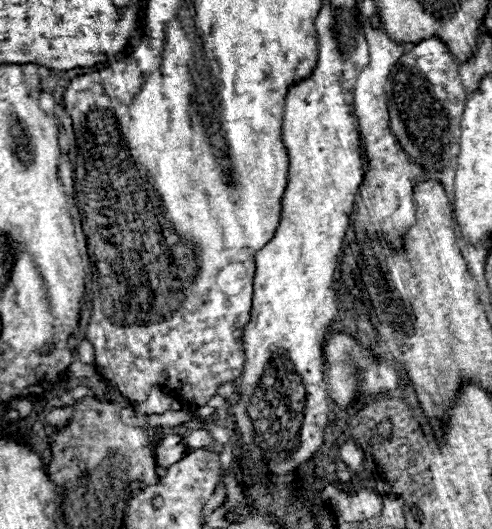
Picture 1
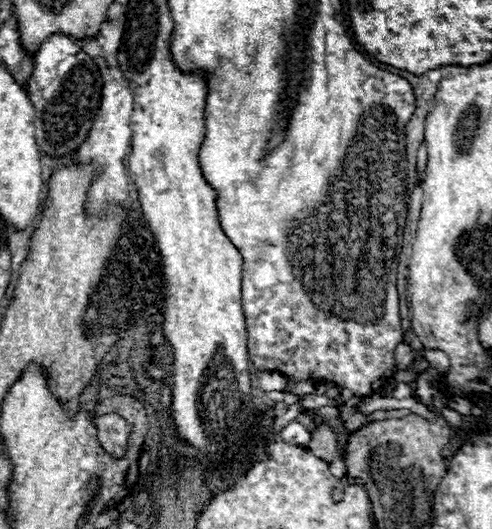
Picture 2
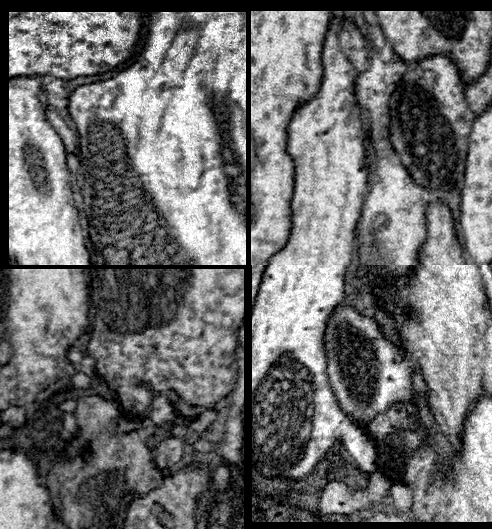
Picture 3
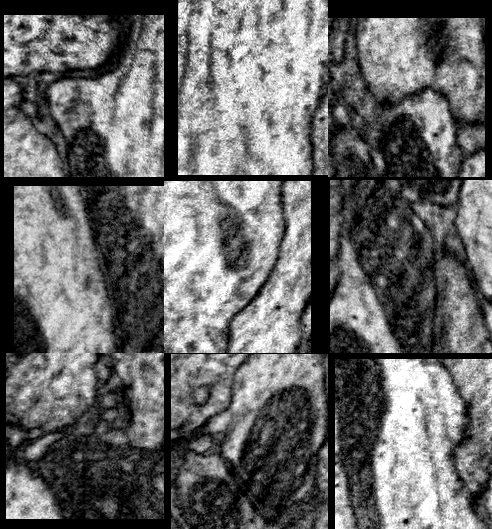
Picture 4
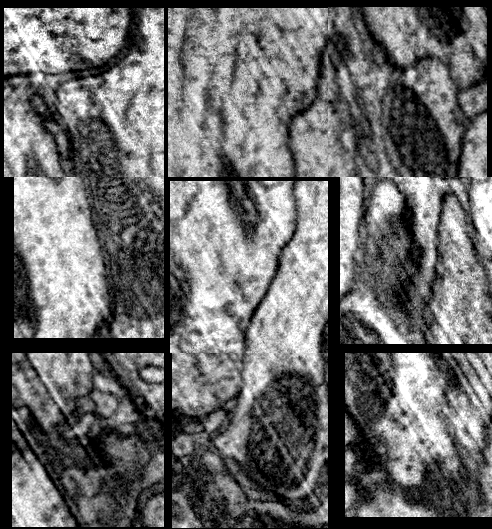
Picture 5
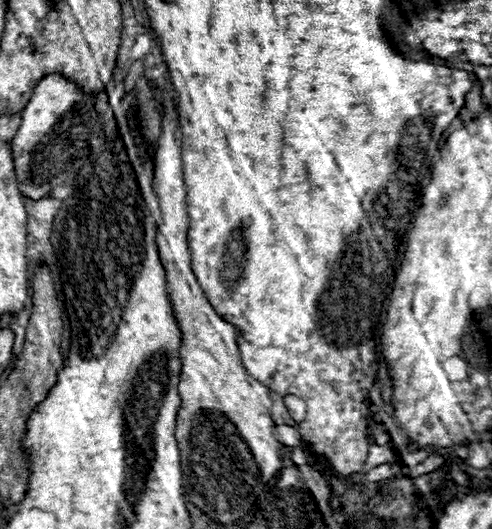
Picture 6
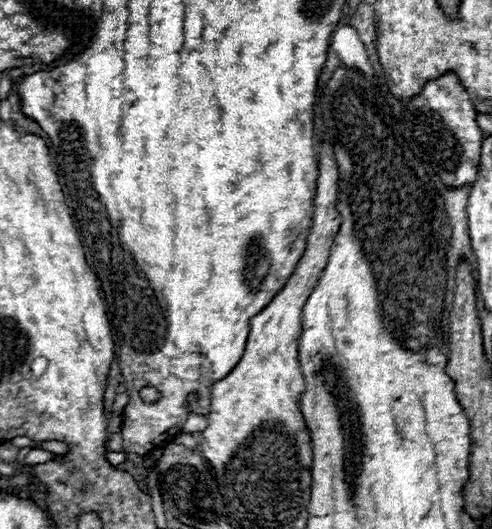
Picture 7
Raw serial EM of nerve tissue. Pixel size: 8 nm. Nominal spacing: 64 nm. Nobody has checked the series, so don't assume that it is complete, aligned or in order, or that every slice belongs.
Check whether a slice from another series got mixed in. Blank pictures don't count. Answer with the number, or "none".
none

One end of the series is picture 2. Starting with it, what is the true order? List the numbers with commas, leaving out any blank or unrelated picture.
2, 1, 3, 5, 4, 6, 7

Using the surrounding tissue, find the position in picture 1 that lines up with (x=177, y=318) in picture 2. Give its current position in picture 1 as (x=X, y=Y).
(x=322, y=313)

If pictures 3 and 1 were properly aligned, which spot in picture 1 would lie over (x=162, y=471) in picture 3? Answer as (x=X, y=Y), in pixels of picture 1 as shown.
(x=165, y=467)

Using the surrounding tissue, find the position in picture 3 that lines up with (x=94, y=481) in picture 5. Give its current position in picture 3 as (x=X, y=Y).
(x=79, y=488)

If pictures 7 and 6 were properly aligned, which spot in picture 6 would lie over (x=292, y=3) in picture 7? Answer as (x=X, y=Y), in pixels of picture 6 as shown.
(x=188, y=2)

